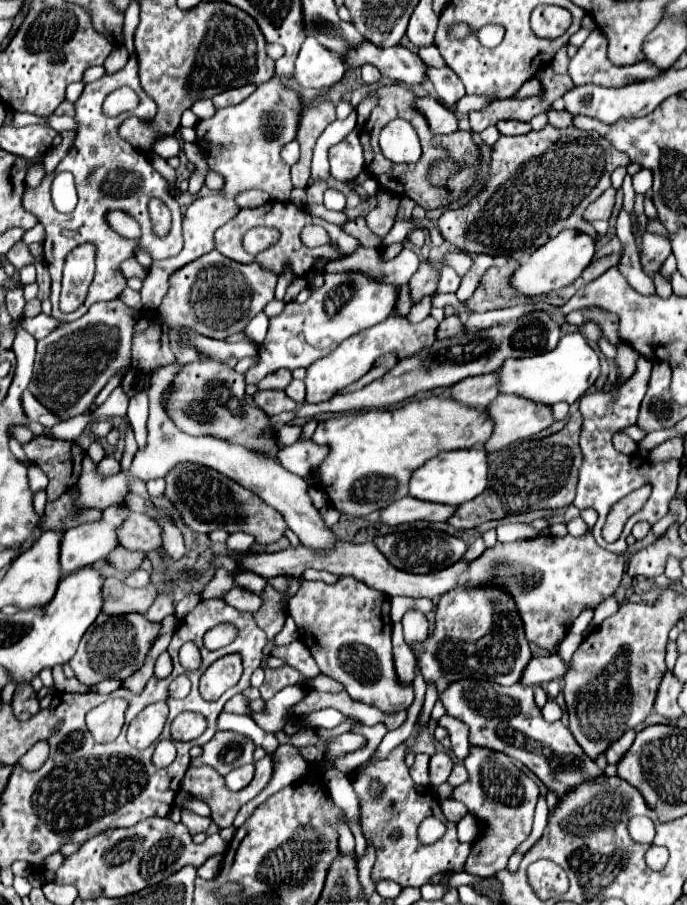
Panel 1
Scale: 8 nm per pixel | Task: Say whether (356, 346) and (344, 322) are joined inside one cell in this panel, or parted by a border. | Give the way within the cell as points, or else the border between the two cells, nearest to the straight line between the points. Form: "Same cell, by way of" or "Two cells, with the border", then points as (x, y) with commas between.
Two cells, with the border (319, 360), (331, 354), (344, 340), (359, 335), (360, 332), (367, 331), (367, 329), (376, 324), (384, 323), (384, 320), (387, 319)

